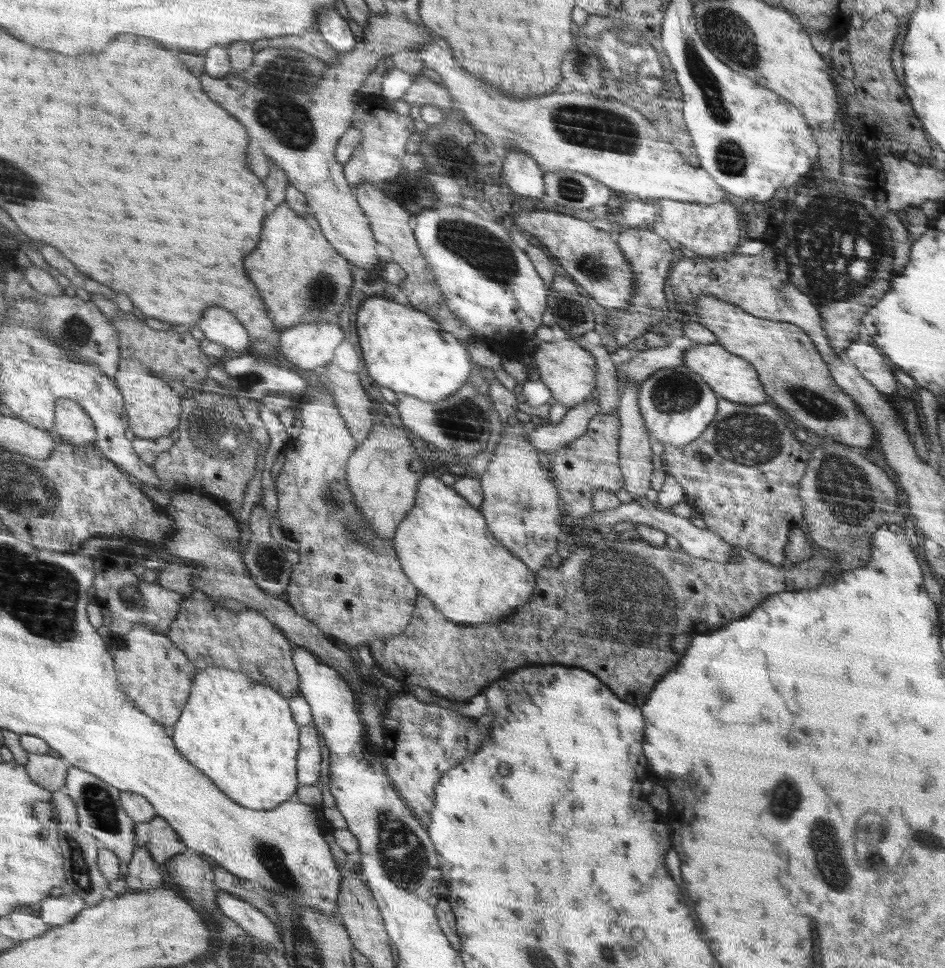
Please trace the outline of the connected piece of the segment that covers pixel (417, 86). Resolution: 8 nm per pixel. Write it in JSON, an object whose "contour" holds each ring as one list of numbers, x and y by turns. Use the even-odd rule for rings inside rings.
{"contour":[[420,73,413,75,412,84,402,96,402,100,410,105,436,105,443,110,456,108,444,85,435,83]]}

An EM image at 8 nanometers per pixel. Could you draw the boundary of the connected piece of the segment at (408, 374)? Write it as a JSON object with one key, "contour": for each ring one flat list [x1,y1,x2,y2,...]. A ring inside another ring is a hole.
{"contour":[[372,296,364,300,356,316,356,330,368,374,376,385,390,388,397,394,409,394,425,401,438,402,454,395,470,376,470,358,466,354,463,341,445,330,436,320,428,316,428,313,402,306,393,298]]}

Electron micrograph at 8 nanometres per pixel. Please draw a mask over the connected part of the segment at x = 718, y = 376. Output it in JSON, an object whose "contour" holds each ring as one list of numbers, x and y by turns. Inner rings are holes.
{"contour":[[718,343,694,345,684,352,683,365,703,376,715,393,723,399,751,405,770,402,754,365,743,357,728,352,723,345]]}

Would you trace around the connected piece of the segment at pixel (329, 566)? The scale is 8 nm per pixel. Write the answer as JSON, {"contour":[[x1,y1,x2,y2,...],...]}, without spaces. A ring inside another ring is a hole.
{"contour":[[323,386,320,391,314,391,314,398,308,403,298,404,303,427,300,428,298,437,284,449,285,462,278,474,275,482,278,499,279,519,283,522,282,530,287,538,298,542,298,556,299,561,293,564,291,568,291,577,289,583,285,588,285,599,288,604,292,603,292,608,295,609,300,616,307,617,309,621,314,623,321,631,323,631,329,638,336,639,345,647,352,647,360,649,361,646,370,645,370,641,381,639,382,637,392,637,403,634,410,625,411,619,414,615,415,603,418,602,420,596,418,589,412,584,408,577,402,572,401,564,397,559,395,547,391,540,382,540,375,535,371,529,371,524,367,524,365,518,359,513,359,508,356,508,355,500,352,498,352,493,348,488,347,483,347,464,349,458,353,455,359,442,351,435,350,429,347,427,346,421,340,416,339,409,336,408,329,390]]}

